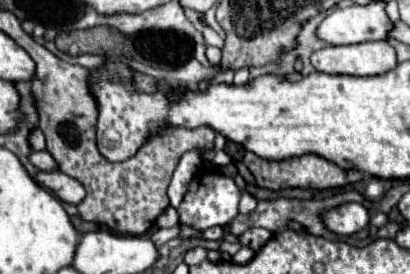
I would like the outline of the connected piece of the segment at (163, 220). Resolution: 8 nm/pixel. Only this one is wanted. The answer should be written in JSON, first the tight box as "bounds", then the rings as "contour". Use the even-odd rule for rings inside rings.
{"bounds":[156,206,178,228],"contour":[[[168,206],[156,220],[158,228],[170,228],[170,226],[176,226],[176,224],[178,224],[178,212],[172,206]]]}

